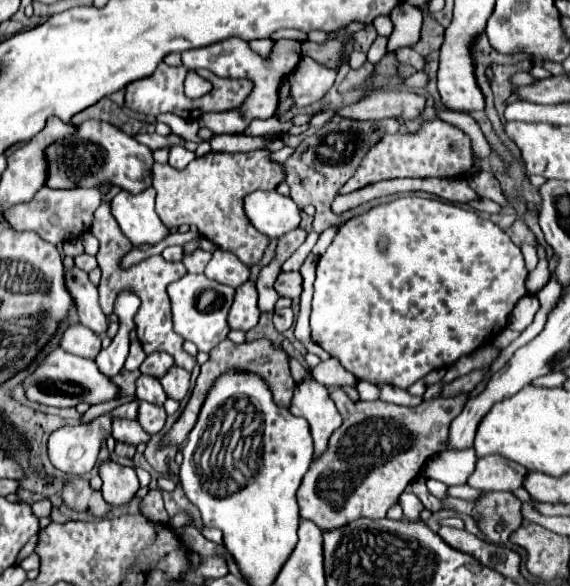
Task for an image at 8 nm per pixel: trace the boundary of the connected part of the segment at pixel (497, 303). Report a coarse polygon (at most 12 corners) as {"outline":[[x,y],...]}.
{"outline":[[400,197],[318,259],[312,339],[406,389],[508,325],[518,245]]}

